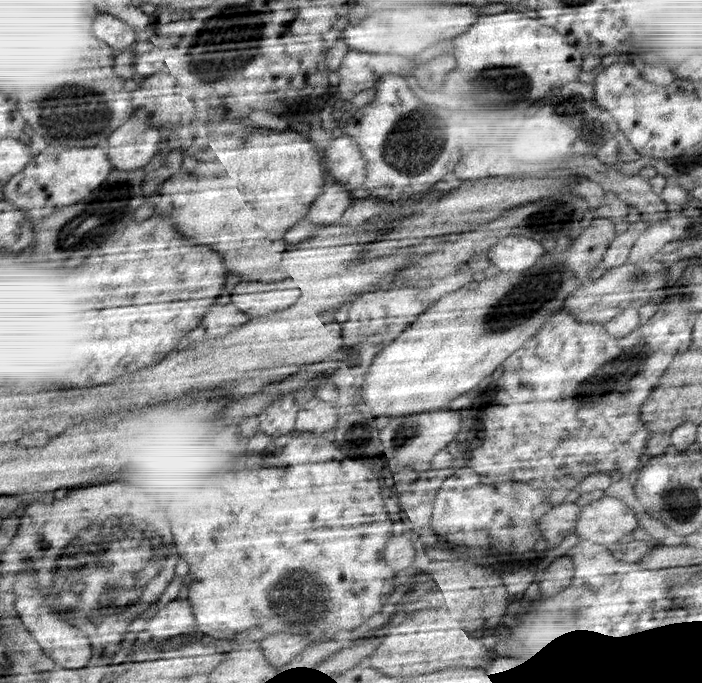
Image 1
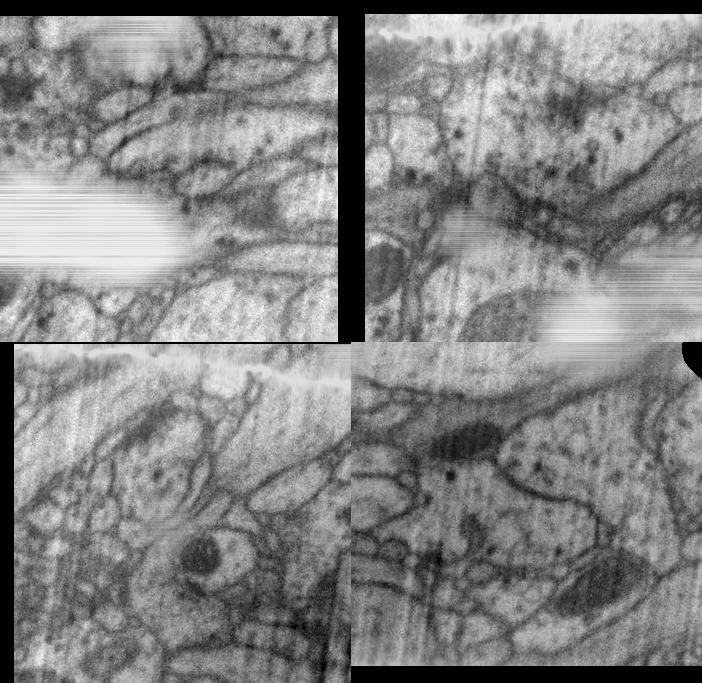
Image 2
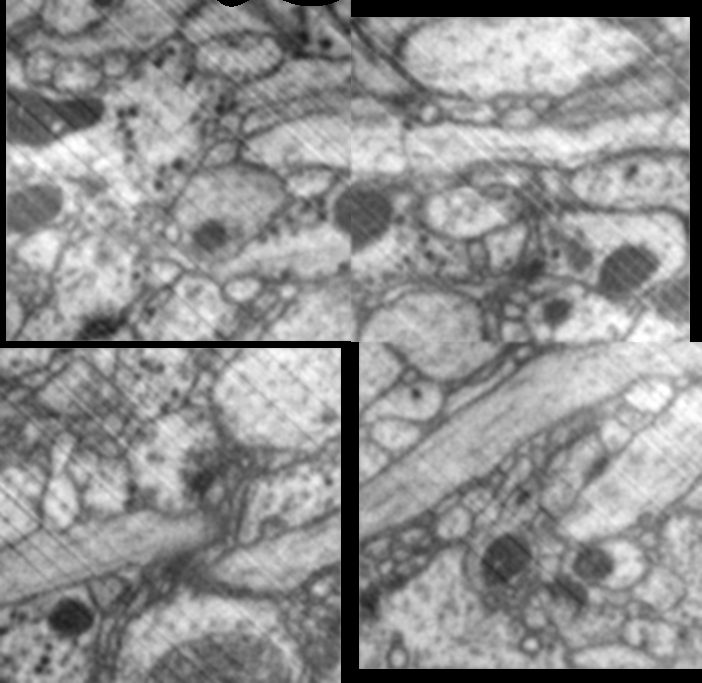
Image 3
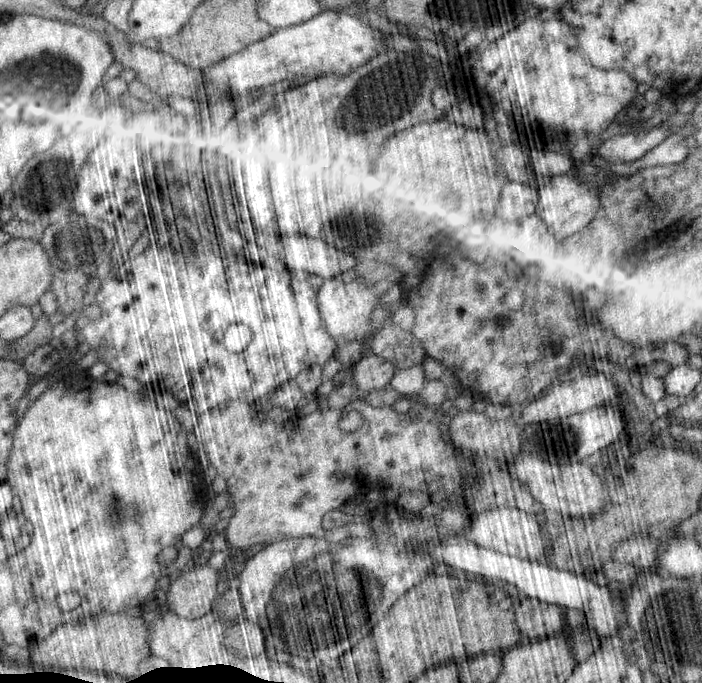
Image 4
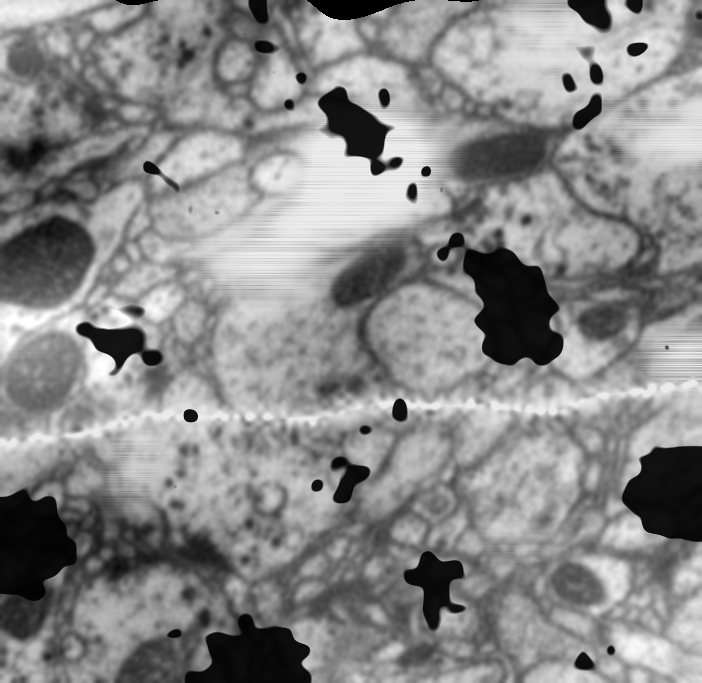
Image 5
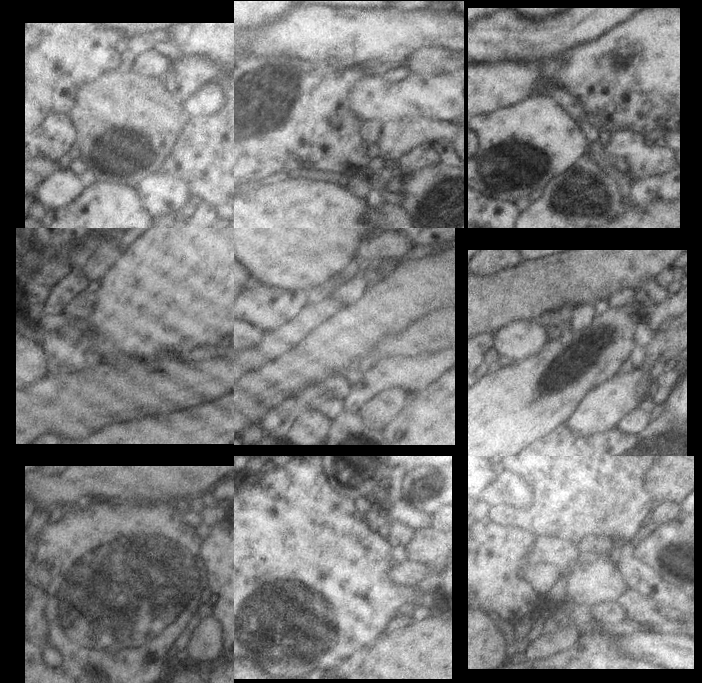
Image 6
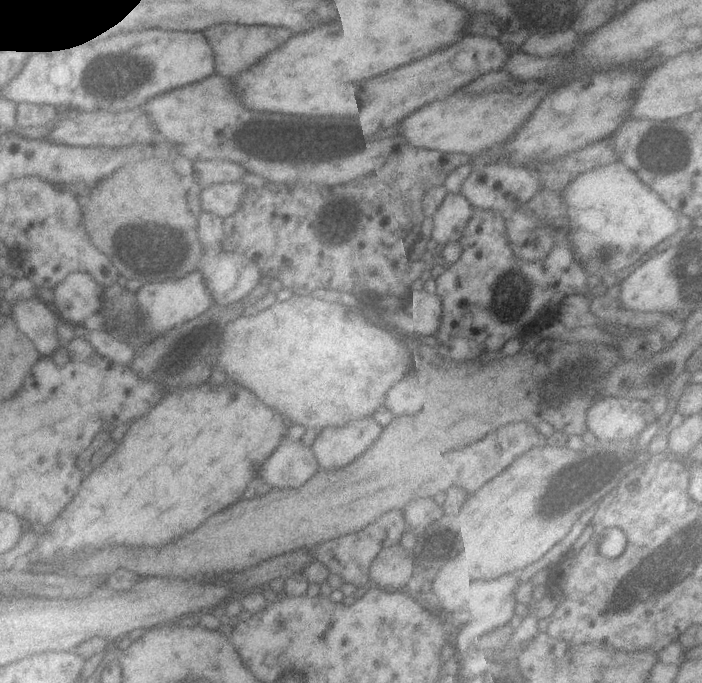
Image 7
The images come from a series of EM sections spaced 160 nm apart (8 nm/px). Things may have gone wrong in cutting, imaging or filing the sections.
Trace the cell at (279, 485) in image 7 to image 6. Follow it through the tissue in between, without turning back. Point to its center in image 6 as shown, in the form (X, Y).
(236, 335)

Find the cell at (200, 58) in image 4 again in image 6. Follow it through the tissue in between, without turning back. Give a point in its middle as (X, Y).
(126, 125)

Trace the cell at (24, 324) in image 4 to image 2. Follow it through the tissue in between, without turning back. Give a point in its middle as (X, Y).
(375, 169)

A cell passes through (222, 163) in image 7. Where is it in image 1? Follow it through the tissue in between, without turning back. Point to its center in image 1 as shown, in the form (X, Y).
(105, 28)

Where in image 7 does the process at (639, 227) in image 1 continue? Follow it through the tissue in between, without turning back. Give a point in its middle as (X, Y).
(691, 431)

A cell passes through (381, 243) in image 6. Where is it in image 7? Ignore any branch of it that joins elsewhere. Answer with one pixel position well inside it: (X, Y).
(408, 396)

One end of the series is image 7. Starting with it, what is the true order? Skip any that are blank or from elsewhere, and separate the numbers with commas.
7, 1, 6, 3, 2, 5, 4

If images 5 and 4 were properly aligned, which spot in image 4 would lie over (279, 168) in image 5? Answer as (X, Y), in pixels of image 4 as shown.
(276, 0)

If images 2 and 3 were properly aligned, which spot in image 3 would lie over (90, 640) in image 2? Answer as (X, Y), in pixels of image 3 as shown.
(499, 641)

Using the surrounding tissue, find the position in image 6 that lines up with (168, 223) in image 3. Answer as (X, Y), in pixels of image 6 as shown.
(76, 138)

